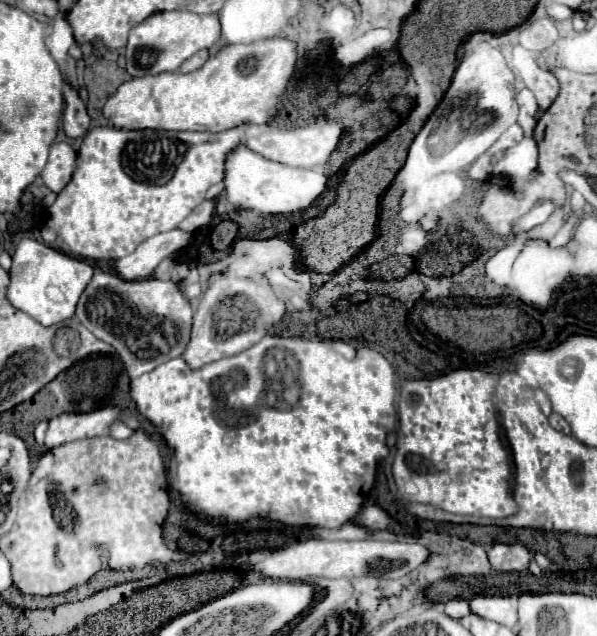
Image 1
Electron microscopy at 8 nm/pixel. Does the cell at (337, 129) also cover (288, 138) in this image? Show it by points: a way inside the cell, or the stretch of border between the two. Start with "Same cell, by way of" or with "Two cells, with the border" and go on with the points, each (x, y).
Same cell, by way of (313, 142)

